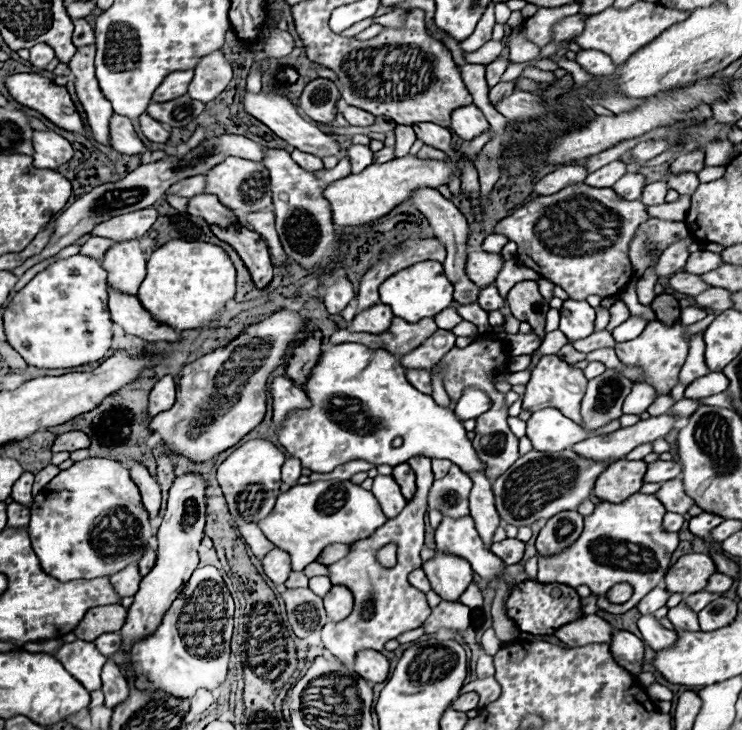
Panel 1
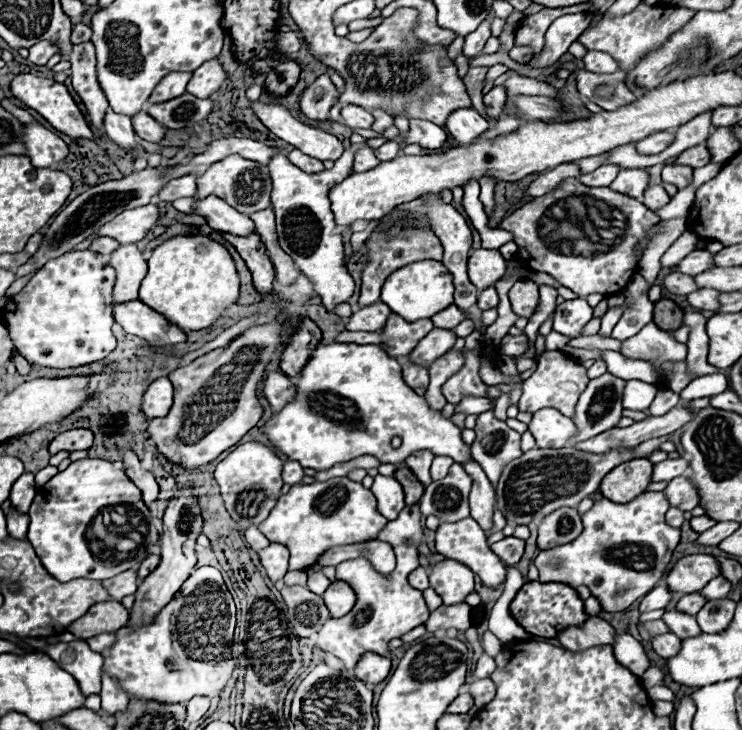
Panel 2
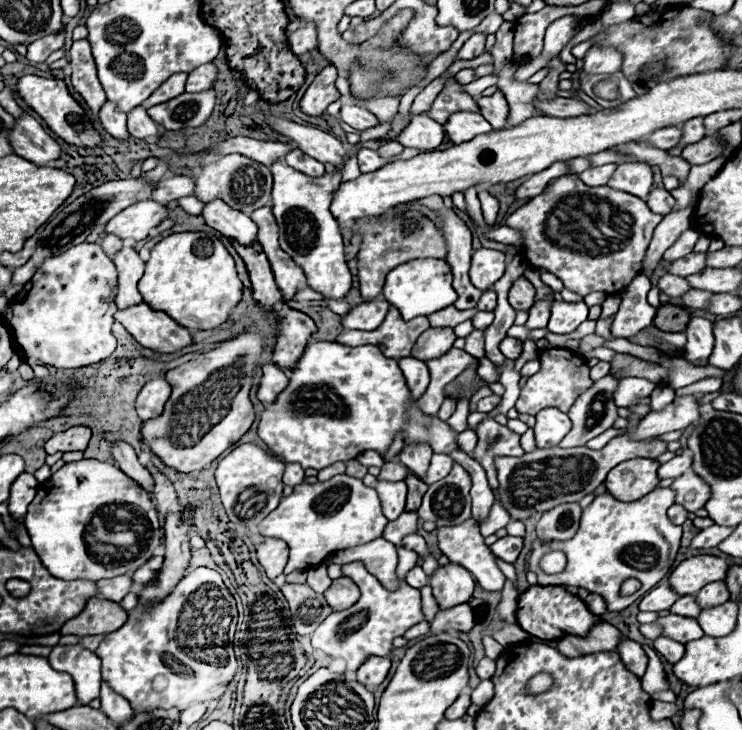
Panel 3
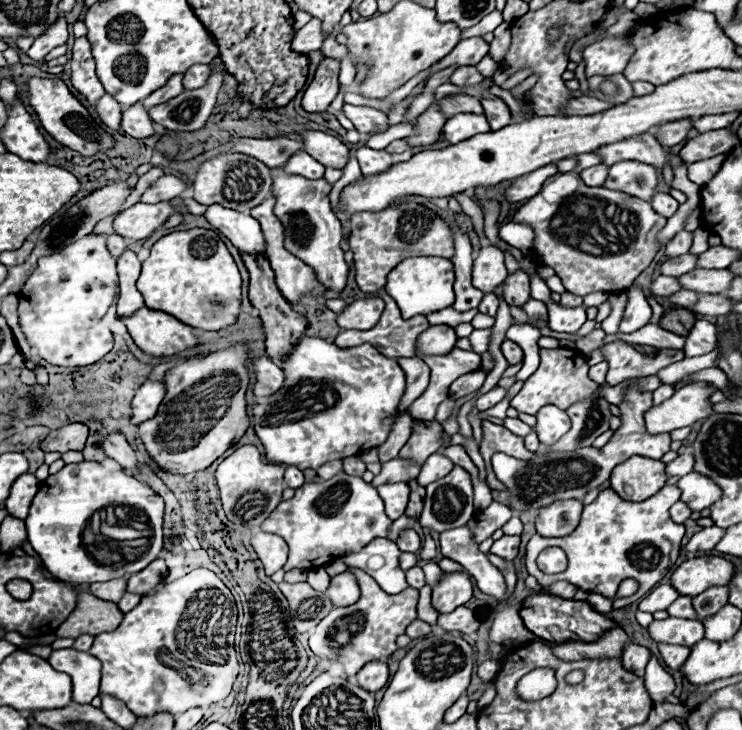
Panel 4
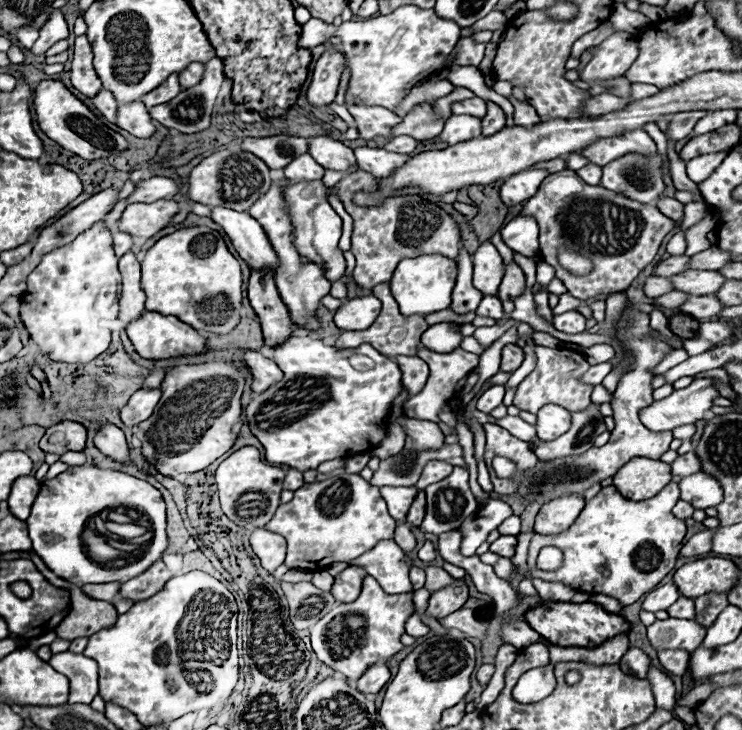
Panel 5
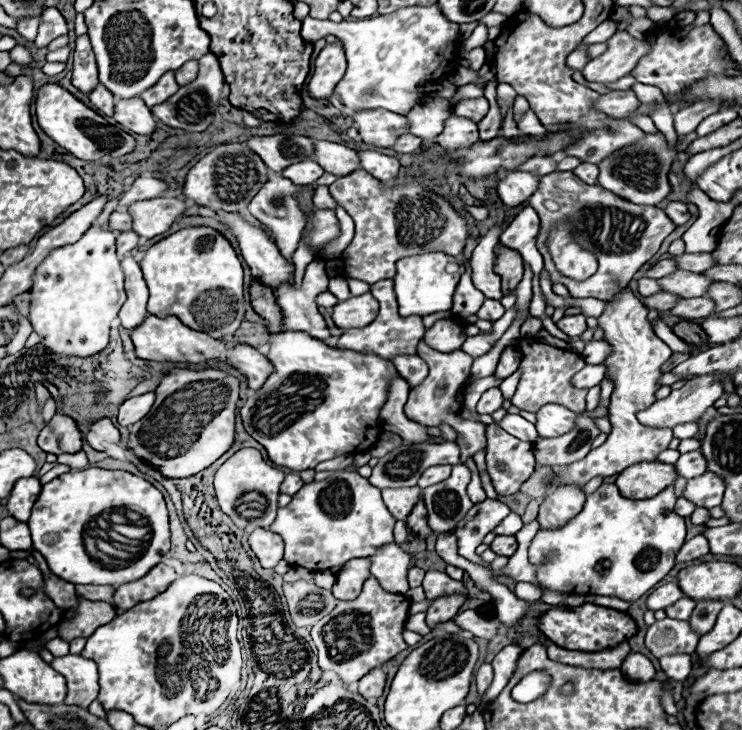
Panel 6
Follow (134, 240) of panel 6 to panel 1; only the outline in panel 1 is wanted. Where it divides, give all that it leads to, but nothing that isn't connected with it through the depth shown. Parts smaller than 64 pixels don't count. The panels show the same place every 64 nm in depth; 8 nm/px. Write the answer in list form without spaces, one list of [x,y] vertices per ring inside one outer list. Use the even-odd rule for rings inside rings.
[[[92,236],[88,242],[84,242],[80,246],[80,254],[90,256],[90,258],[102,258],[102,254],[108,250],[108,246],[112,246],[112,240],[100,238],[100,236]]]

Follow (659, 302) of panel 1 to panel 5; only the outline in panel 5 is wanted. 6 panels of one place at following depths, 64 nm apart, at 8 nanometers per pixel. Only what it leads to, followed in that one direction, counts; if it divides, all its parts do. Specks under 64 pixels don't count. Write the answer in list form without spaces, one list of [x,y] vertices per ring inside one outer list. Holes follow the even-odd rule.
[[[674,314],[670,320],[668,320],[668,328],[680,336],[680,338],[692,338],[696,334],[696,328],[698,328],[698,320],[690,318],[688,314]]]

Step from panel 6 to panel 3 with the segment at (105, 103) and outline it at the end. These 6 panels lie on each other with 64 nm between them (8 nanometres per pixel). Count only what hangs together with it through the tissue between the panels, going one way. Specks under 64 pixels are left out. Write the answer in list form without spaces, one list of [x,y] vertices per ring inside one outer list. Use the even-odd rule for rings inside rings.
[[[106,102],[102,106],[102,110],[100,110],[100,122],[102,122],[102,126],[106,128],[108,134],[112,134],[118,140],[128,140],[130,138],[126,120],[128,120],[128,116],[122,114],[122,112],[118,112],[118,110],[114,110],[112,102]]]

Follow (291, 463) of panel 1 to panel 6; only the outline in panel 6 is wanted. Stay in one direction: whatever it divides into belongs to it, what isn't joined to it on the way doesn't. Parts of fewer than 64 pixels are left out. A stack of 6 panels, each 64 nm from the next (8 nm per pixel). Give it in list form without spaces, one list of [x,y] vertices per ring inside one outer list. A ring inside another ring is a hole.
[[[290,472],[290,474],[286,474],[280,490],[282,490],[282,494],[296,494],[302,486],[304,486],[304,482],[302,482],[300,474],[298,472]]]

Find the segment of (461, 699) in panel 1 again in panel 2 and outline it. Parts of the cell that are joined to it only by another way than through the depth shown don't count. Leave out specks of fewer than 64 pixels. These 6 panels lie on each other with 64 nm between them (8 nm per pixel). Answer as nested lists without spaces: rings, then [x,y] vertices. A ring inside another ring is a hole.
[[[460,694],[460,696],[448,706],[448,712],[450,712],[450,714],[466,714],[472,706],[474,706],[472,694]]]

